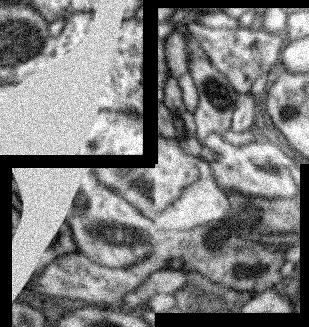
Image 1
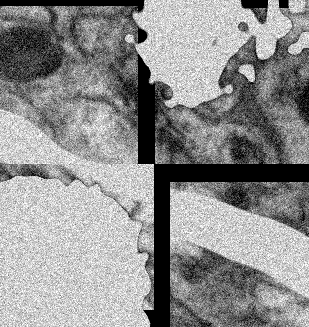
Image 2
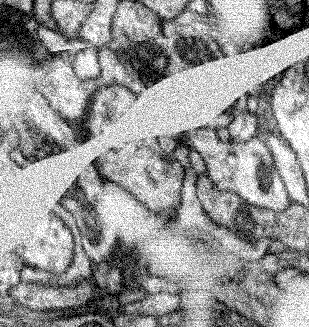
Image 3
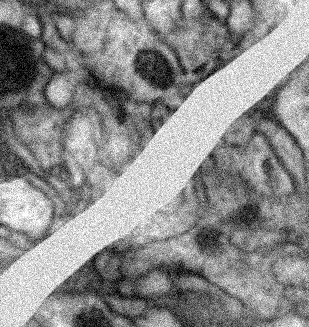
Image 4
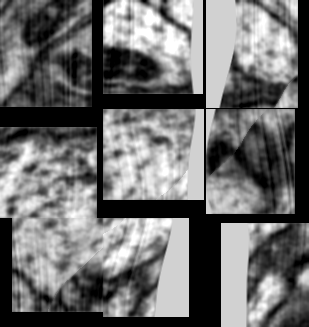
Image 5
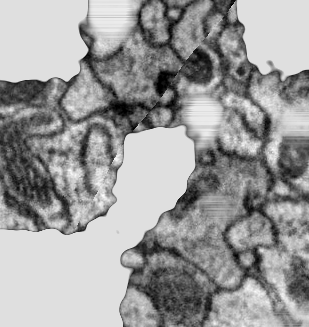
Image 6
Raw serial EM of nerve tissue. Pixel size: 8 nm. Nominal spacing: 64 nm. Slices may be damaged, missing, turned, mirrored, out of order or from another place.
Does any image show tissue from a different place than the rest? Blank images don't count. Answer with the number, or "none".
5

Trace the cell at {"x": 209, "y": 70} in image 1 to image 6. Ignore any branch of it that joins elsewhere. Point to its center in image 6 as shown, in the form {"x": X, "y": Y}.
{"x": 141, "y": 74}

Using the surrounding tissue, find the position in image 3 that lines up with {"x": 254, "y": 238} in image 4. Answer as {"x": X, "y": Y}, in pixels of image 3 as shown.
{"x": 246, "y": 244}

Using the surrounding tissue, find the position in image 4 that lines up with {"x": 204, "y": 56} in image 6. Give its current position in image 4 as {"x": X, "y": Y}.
{"x": 161, "y": 58}

